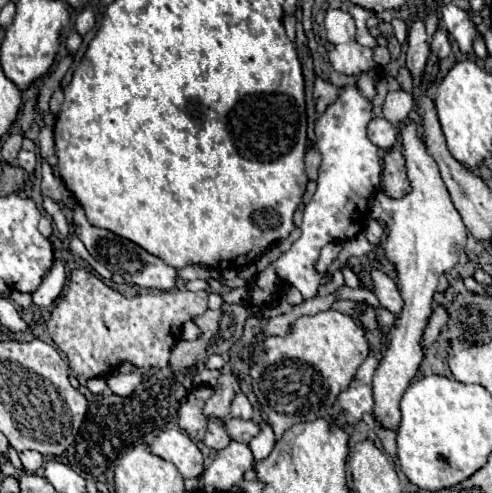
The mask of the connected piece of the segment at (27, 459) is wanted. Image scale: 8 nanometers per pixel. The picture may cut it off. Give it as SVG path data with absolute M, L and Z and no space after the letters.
M32 450L22 452L22 454L20 454L20 460L22 460L24 470L30 472L30 474L34 474L34 472L42 466L42 462L44 462L44 458L42 458L38 452L32 452Z

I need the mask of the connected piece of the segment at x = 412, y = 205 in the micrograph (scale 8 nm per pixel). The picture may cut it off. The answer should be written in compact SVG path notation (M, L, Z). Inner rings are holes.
M406 124L406 128L402 130L402 146L412 192L398 200L384 196L384 192L376 192L370 202L370 216L386 222L388 236L384 242L384 254L396 268L396 284L404 300L404 308L388 332L388 346L372 378L372 414L374 420L386 430L396 430L400 426L400 398L408 384L414 380L424 360L424 346L420 342L432 314L438 278L444 270L450 270L458 262L460 252L464 252L466 246L466 226L448 196L434 158L426 152L426 146L418 136L416 124Z

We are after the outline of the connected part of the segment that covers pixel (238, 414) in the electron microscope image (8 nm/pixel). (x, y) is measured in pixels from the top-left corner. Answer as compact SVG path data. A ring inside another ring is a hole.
M238 394L232 402L232 416L234 418L242 418L242 420L250 420L252 418L252 404L248 402L248 398L244 394Z

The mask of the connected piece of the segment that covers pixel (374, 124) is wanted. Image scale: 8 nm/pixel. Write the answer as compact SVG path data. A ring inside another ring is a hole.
M372 118L368 124L368 138L382 150L388 150L396 144L396 128L386 118Z

